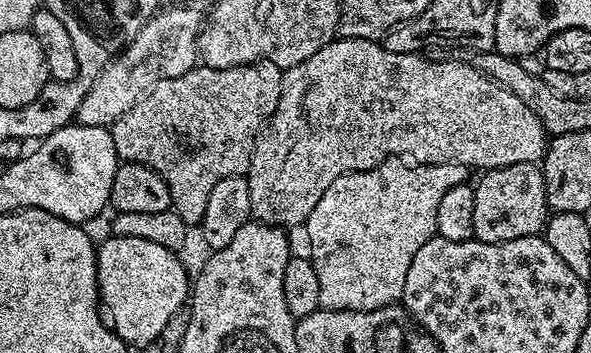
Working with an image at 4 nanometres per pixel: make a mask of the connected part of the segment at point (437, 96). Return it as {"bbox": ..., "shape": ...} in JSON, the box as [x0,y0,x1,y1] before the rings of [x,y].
{"bbox":[249,37,545,229],"shape":[[[338,37],[319,53],[311,53],[307,61],[284,68],[279,105],[257,136],[249,162],[252,218],[282,229],[304,224],[335,177],[366,171],[394,157],[408,157],[414,164],[458,163],[470,169],[540,164],[544,160],[545,126],[515,93],[484,75],[472,62],[425,57],[421,53],[391,53],[372,39]]]}

